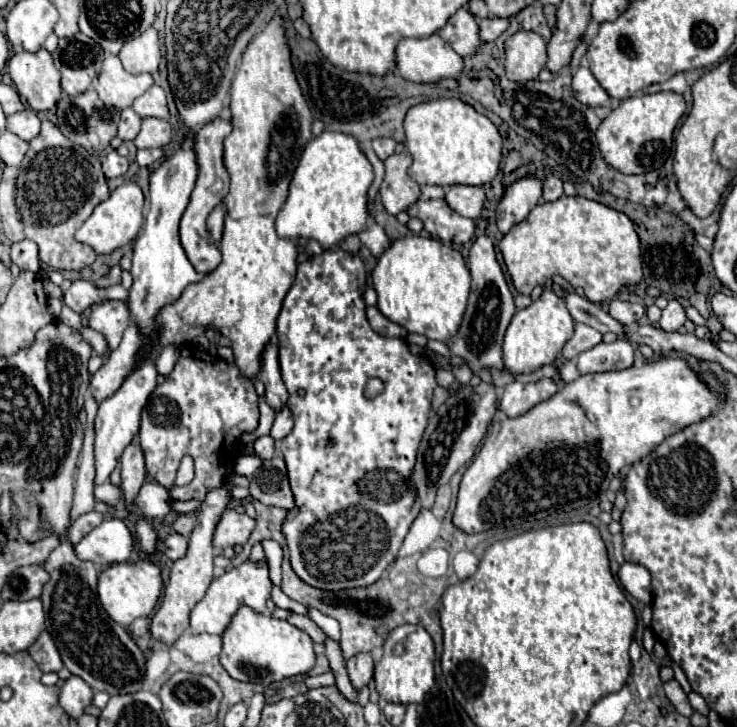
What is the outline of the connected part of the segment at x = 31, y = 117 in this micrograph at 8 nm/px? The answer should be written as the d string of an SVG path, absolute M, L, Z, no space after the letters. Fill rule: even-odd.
M32 109L12 113L6 117L6 129L24 141L30 141L40 133L40 117Z

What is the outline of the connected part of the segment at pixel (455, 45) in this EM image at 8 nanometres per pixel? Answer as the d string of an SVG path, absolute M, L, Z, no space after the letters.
M468 7L458 9L446 23L438 35L462 57L474 57L476 51L482 47L482 39L478 35L476 17L468 11Z

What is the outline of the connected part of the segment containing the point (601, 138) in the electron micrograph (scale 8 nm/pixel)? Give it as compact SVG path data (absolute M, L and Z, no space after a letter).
M672 91L624 99L596 129L596 141L604 161L614 169L632 175L660 169L672 151L672 135L684 111L684 97Z

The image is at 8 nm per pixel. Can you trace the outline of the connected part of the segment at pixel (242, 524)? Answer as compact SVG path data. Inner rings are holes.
M228 509L214 533L214 547L224 549L224 547L236 547L236 545L244 545L252 531L256 527L256 519L248 517L246 513L238 515L234 509Z

